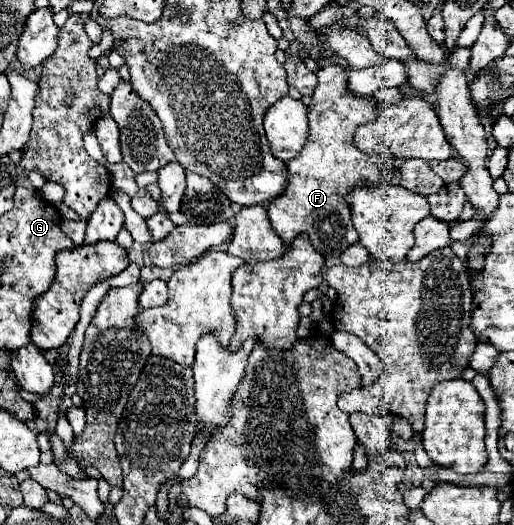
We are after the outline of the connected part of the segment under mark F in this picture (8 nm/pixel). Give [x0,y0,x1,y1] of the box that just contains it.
[268,65,398,259]

